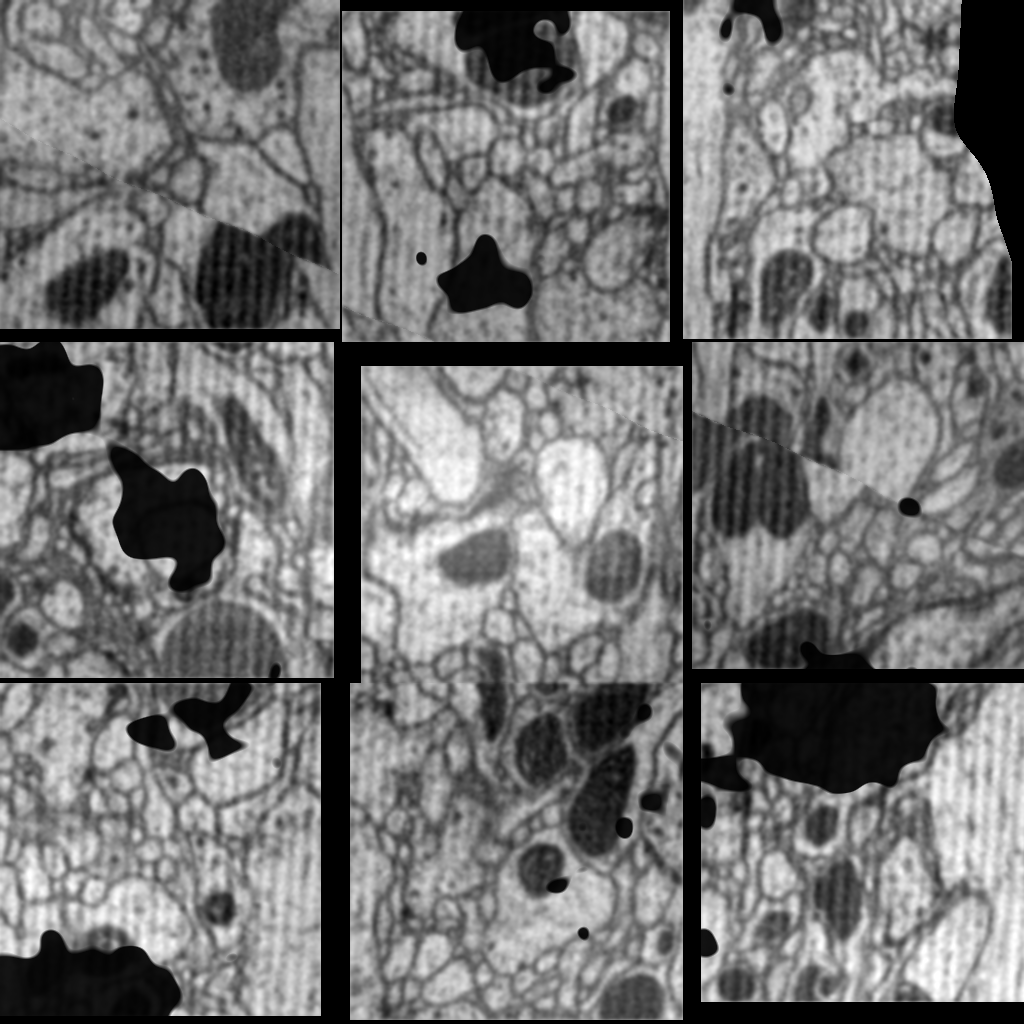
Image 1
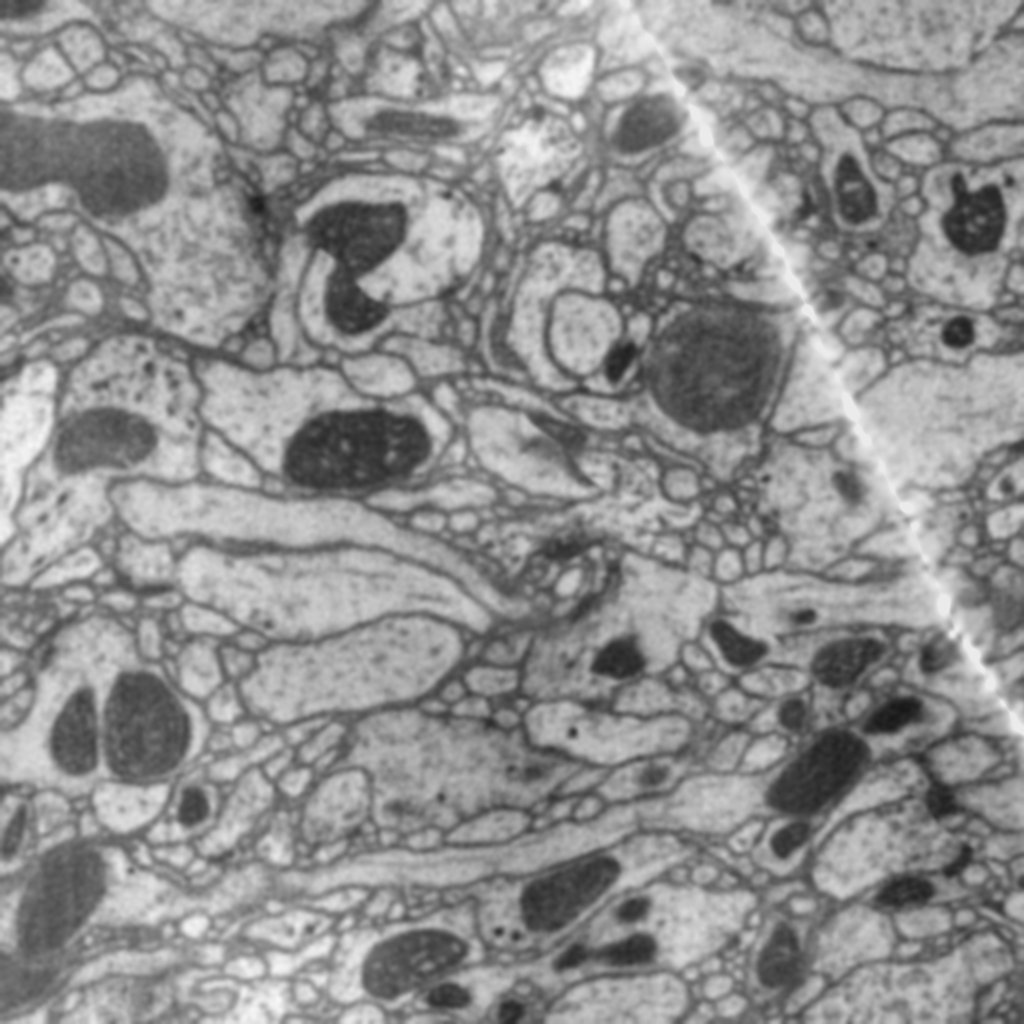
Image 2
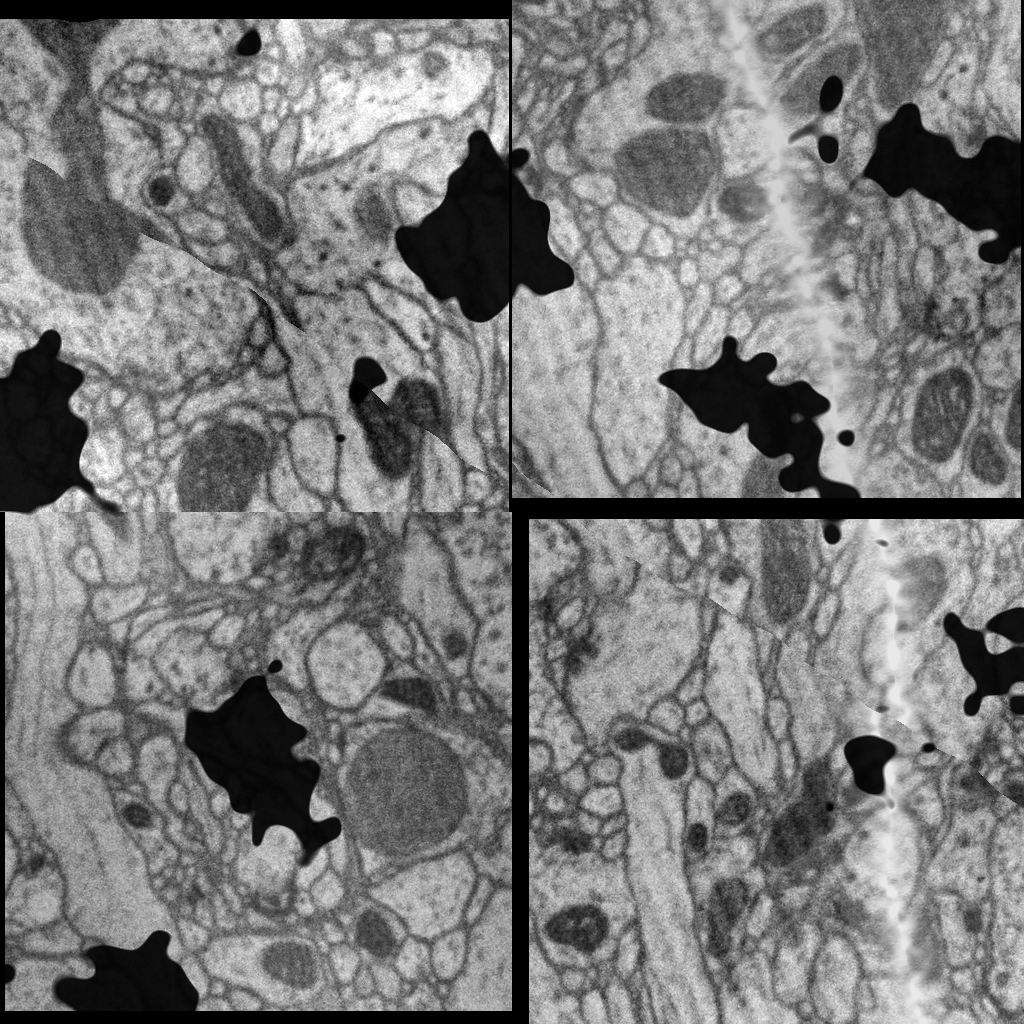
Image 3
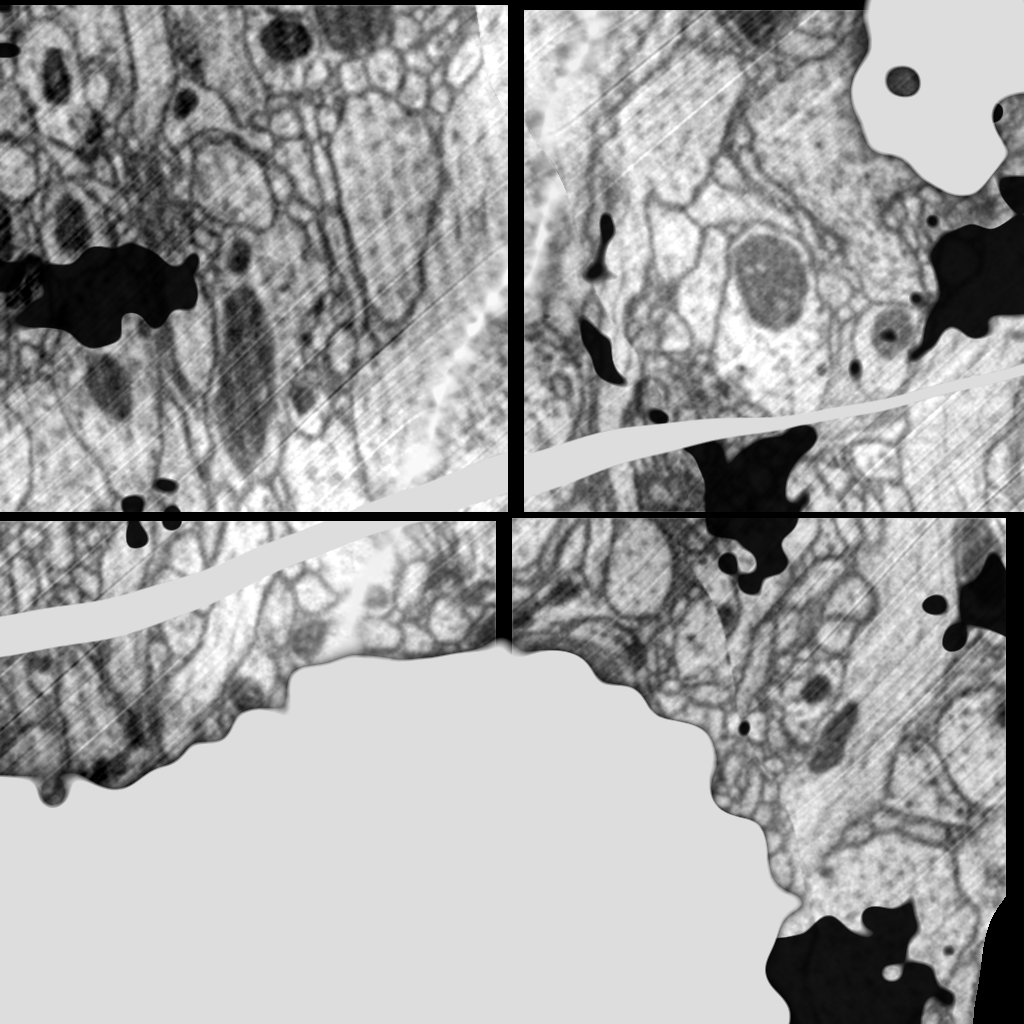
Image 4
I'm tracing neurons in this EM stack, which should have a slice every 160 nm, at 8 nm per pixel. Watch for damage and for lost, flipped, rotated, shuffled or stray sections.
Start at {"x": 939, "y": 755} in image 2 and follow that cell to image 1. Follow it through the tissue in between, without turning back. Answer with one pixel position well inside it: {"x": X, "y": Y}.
{"x": 653, "y": 887}

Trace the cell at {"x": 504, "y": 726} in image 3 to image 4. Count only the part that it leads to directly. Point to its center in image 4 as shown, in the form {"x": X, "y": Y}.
{"x": 449, "y": 623}

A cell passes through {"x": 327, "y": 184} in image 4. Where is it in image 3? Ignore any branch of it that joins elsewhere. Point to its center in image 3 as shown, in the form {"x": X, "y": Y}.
{"x": 701, "y": 300}

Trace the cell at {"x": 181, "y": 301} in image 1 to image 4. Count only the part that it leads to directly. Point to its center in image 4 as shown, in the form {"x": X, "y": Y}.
{"x": 677, "y": 241}

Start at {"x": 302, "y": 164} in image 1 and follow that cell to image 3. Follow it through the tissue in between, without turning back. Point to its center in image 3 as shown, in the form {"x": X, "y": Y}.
{"x": 414, "y": 323}

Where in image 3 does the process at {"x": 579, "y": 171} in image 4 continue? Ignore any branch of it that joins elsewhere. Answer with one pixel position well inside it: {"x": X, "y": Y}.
{"x": 442, "y": 490}

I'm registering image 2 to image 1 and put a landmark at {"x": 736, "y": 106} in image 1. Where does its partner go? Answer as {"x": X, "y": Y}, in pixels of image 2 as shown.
{"x": 217, "y": 934}

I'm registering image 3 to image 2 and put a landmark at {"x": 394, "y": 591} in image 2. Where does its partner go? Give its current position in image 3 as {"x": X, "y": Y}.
{"x": 568, "y": 434}

